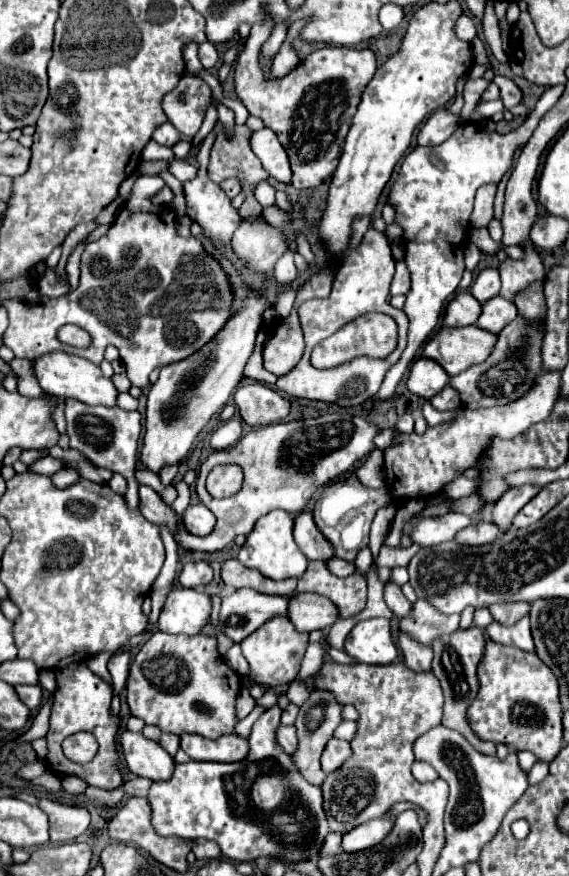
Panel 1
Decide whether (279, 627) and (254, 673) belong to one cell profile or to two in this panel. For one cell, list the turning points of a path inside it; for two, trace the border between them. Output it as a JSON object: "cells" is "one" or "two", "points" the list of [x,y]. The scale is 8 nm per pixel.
{"cells":"one","points":[[265,651]]}

